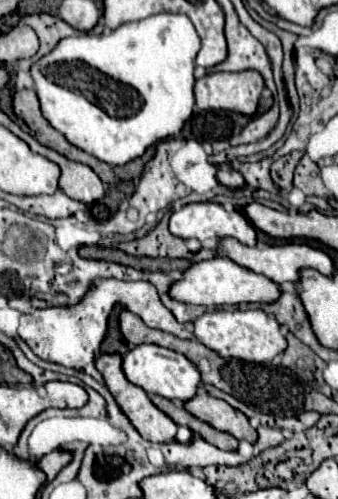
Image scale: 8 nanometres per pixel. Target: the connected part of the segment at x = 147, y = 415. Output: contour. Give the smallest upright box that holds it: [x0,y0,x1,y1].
[96,353,176,441]

